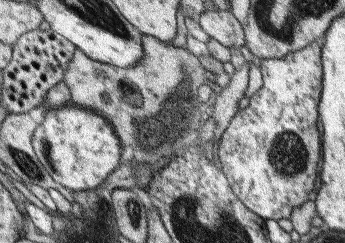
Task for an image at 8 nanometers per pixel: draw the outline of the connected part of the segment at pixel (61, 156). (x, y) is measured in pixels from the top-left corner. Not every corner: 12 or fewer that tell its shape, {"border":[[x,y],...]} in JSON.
{"border":[[41,111],[39,159],[69,191],[96,191],[123,141],[102,114]]}

